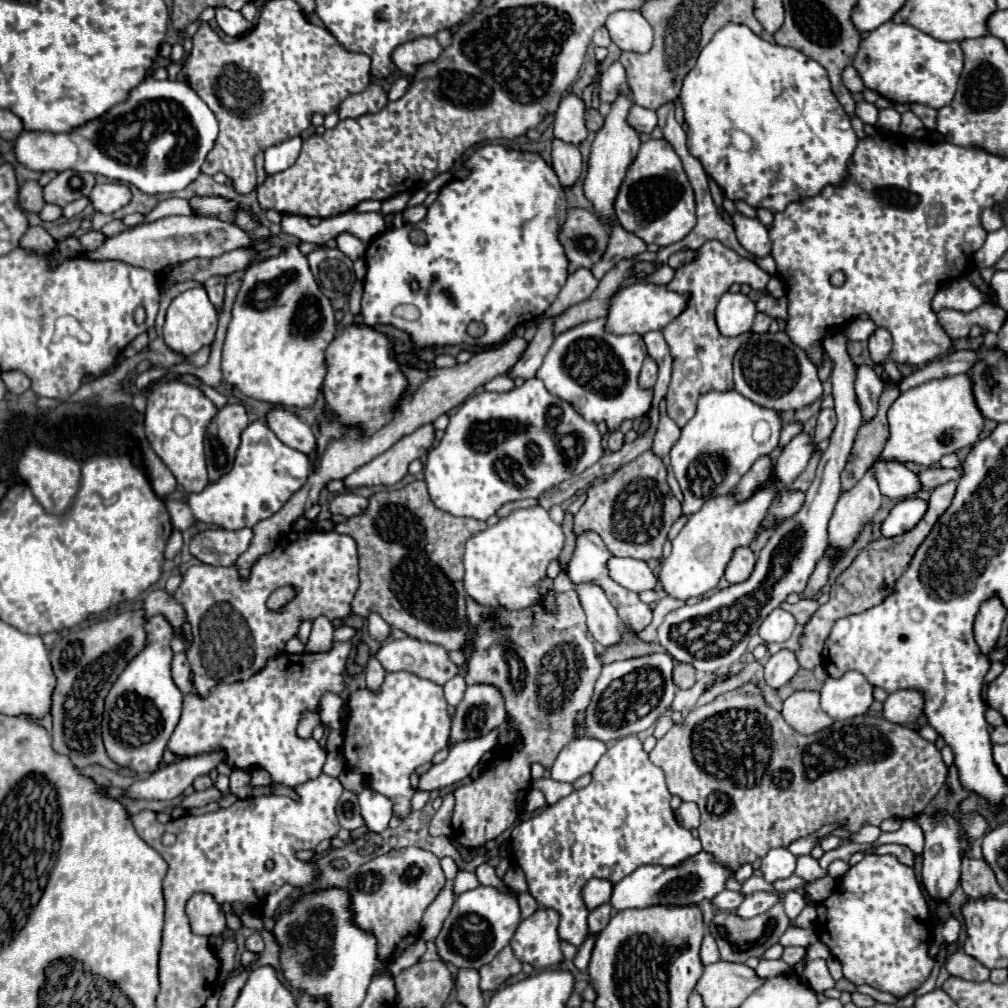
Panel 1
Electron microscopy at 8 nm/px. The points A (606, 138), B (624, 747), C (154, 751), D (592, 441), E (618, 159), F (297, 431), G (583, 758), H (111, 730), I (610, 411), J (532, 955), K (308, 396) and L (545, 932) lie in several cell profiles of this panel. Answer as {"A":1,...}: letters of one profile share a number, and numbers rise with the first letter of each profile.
{"A":1,"B":2,"C":3,"D":4,"E":1,"F":5,"G":6,"H":3,"I":7,"J":8,"K":9,"L":8}

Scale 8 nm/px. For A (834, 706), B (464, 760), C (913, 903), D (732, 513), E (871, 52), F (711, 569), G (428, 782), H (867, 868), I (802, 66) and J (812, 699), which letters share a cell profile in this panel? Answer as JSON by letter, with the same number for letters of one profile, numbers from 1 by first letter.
{"A":1,"B":2,"C":3,"D":4,"E":5,"F":4,"G":2,"H":3,"I":6,"J":7}

